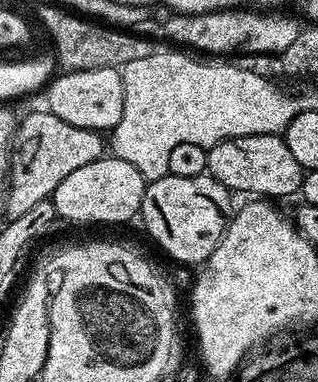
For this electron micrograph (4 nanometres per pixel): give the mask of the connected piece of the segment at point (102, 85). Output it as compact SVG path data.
M115 68L62 71L49 81L44 96L49 103L46 104L48 111L53 112L55 118L63 118L63 122L71 122L71 126L83 126L87 130L105 134L117 125L119 118L123 118L125 87L121 81L121 72Z

